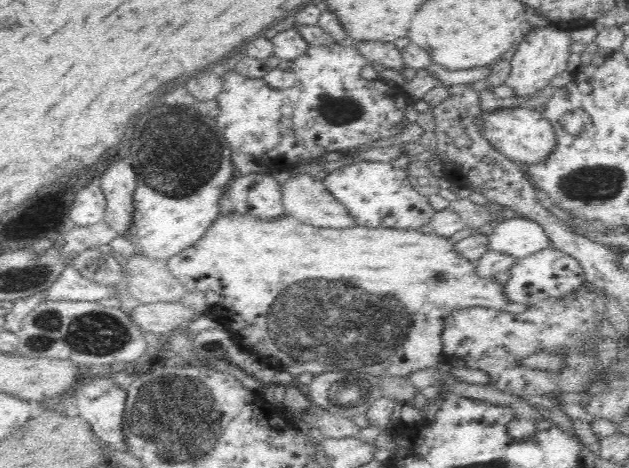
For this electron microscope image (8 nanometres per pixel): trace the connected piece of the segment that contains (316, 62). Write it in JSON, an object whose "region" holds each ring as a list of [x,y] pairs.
{"region":[[[330,43],[310,46],[304,55],[292,61],[291,68],[301,85],[328,89],[336,83],[350,85],[348,81],[362,79],[360,72],[365,64],[355,47]]]}

